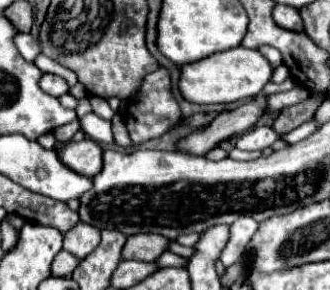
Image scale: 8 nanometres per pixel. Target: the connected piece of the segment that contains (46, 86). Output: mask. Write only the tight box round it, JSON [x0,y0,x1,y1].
[38,74,70,96]

